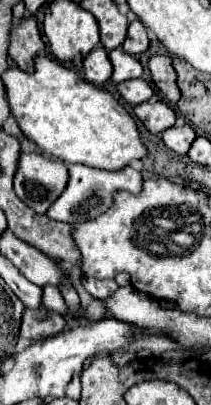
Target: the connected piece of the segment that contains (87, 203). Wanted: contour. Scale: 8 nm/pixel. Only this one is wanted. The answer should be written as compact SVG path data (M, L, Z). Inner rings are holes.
M67 165L67 169L69 169L67 187L57 197L57 201L53 201L53 205L47 211L47 217L55 221L65 221L71 225L97 219L99 215L103 215L107 209L113 207L113 195L117 191L129 191L135 195L141 191L141 183L143 183L141 173L131 165L119 171L105 171L105 169L95 169L87 165Z

